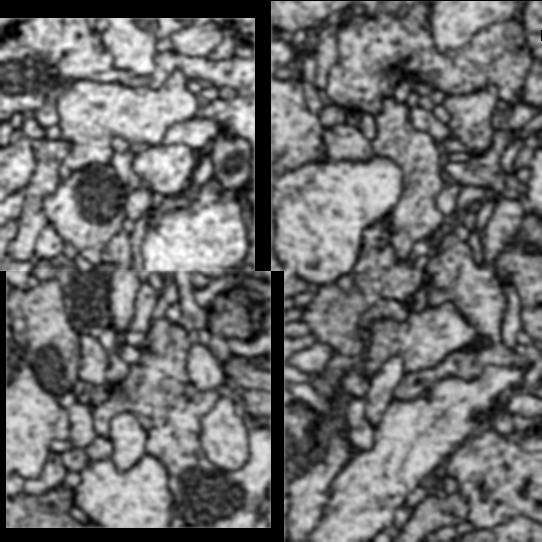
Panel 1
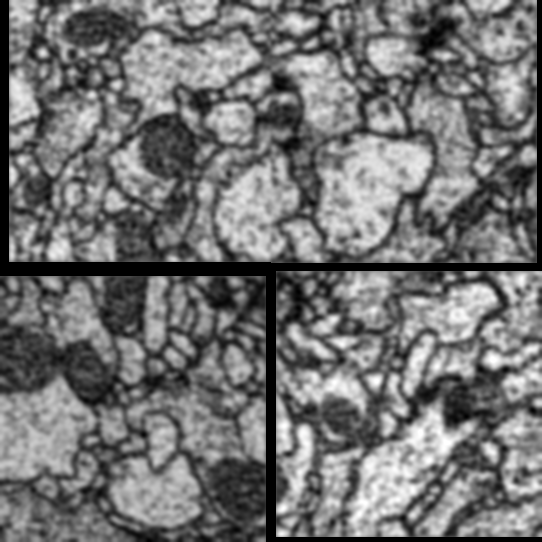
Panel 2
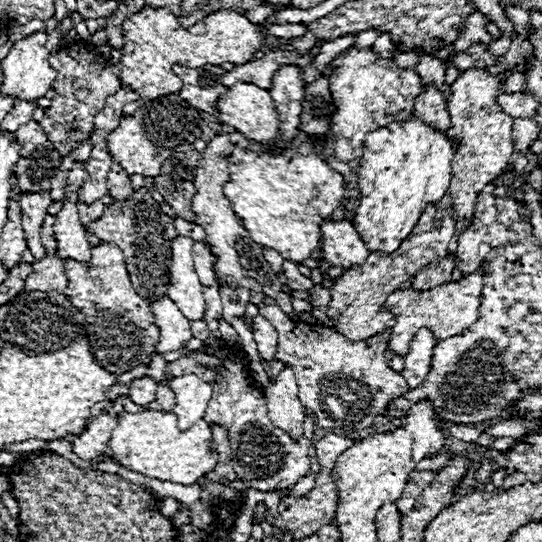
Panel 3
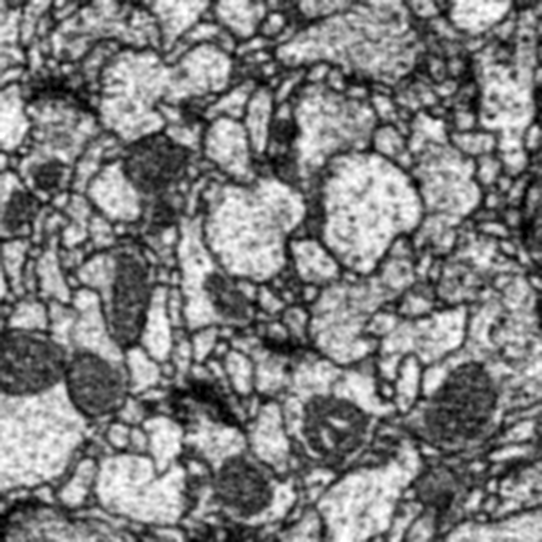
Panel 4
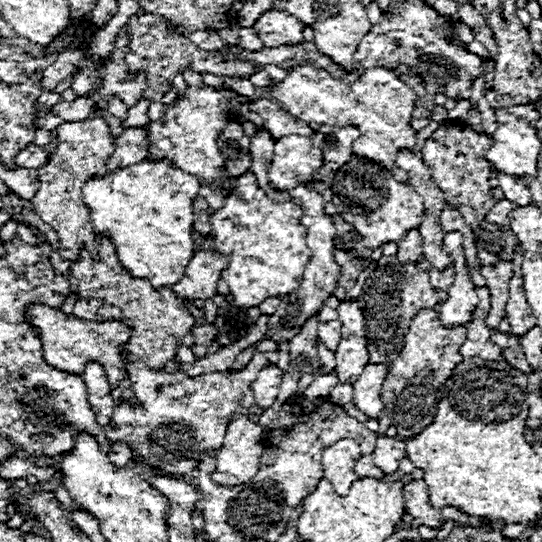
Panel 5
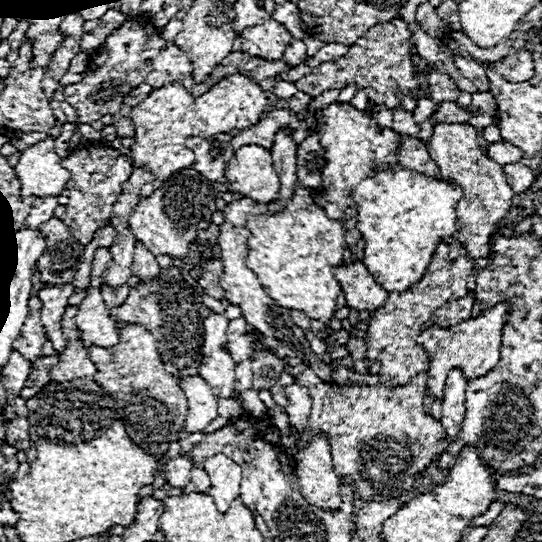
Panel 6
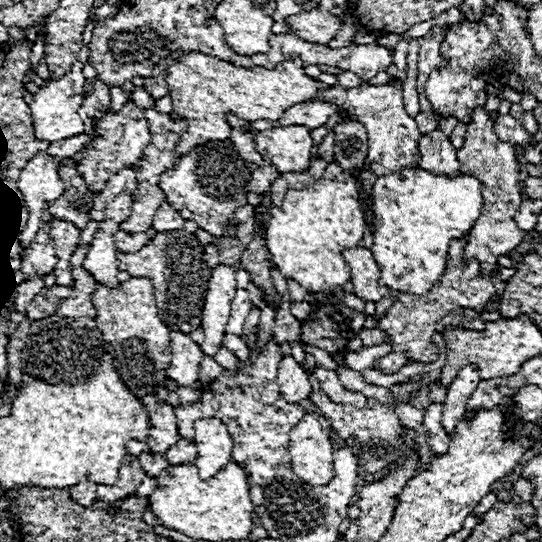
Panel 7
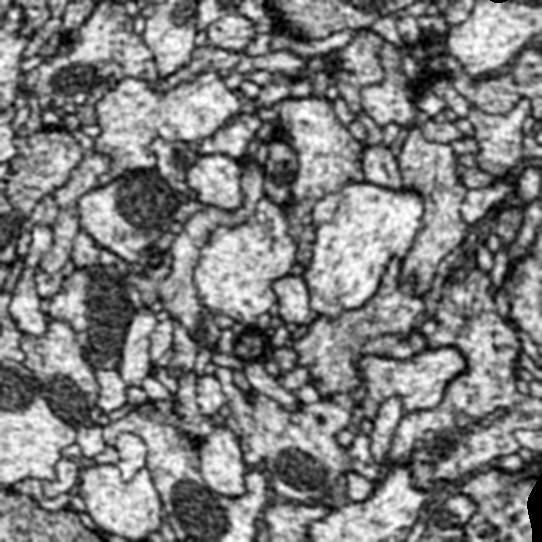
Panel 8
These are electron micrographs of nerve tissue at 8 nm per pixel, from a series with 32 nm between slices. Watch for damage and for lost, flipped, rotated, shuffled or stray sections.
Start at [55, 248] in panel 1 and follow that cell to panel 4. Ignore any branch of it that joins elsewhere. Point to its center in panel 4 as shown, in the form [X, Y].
[101, 232]

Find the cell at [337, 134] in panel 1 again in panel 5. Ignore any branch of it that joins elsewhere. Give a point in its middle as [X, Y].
[129, 147]

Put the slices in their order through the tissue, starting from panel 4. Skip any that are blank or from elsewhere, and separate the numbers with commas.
4, 3, 6, 5, 8, 2, 7, 1

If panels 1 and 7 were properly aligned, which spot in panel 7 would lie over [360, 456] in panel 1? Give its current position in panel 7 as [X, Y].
[435, 460]

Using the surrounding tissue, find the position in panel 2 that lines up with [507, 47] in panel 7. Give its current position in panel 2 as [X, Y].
[445, 11]

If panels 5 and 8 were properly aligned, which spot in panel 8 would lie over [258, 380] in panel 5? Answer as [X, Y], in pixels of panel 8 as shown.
[218, 392]

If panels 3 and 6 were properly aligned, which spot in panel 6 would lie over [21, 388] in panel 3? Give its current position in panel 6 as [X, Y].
[63, 485]

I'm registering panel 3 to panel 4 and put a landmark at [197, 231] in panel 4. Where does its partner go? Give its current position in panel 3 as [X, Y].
[216, 190]

